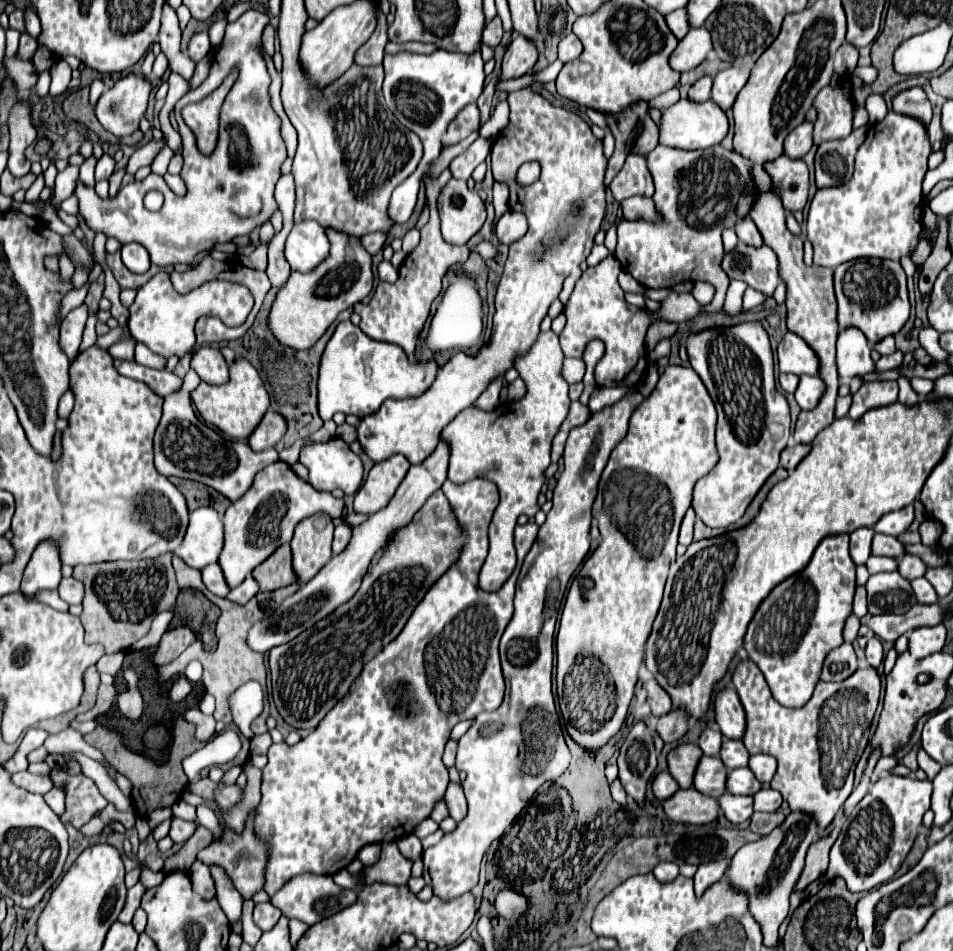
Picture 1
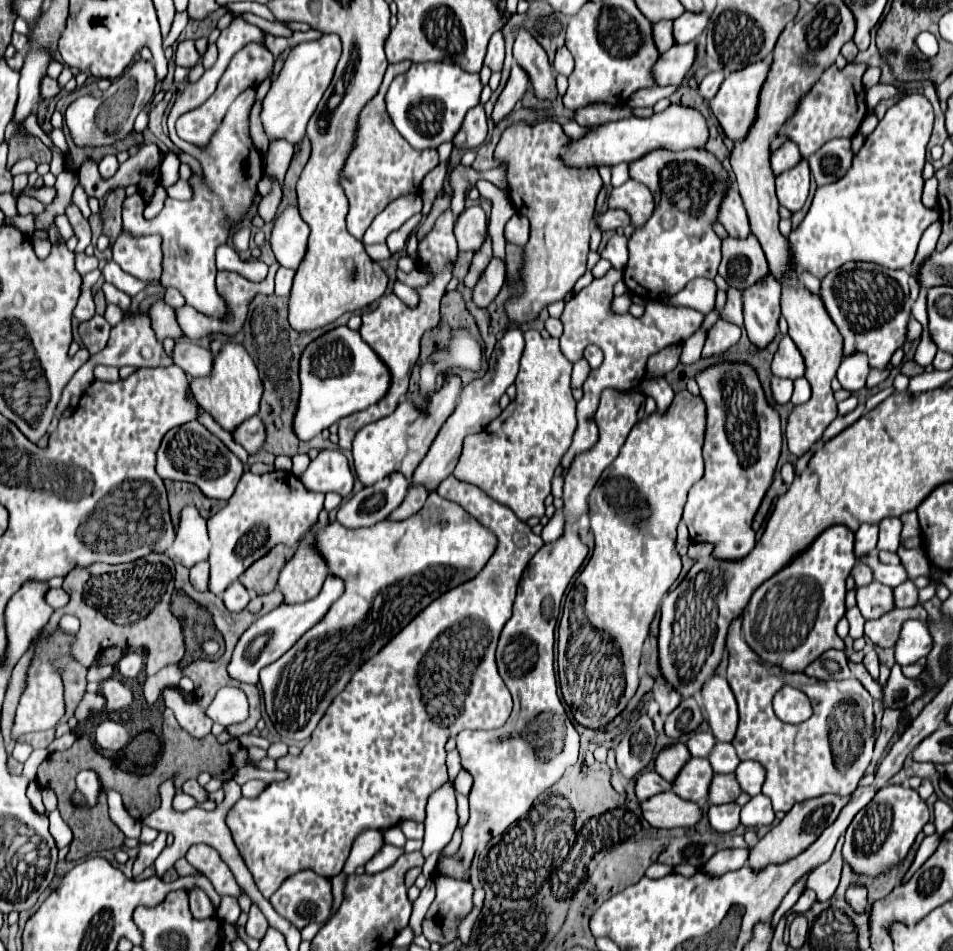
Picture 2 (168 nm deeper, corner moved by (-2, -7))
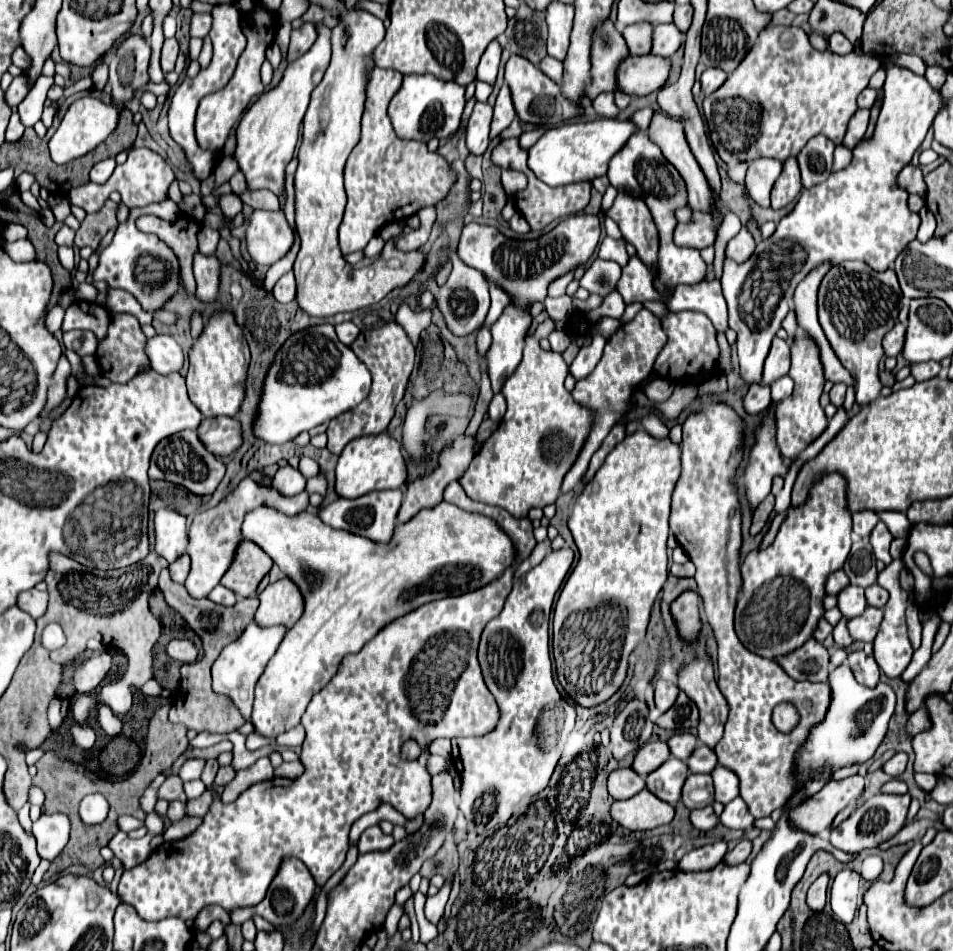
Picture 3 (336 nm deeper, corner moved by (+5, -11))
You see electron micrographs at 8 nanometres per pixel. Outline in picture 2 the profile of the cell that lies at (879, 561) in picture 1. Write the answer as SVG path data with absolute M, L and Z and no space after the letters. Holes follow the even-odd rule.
M858 563L858 565L854 565L852 577L856 579L856 585L858 585L858 587L868 585L868 583L874 581L874 573L872 573L872 569L870 569L866 563Z

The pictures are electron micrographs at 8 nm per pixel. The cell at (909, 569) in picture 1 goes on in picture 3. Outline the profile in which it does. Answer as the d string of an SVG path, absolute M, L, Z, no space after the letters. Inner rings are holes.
M855 543L855 547L851 549L851 555L843 565L843 571L847 573L849 583L857 587L869 587L877 579L877 569L873 565L871 551L865 549L863 543Z

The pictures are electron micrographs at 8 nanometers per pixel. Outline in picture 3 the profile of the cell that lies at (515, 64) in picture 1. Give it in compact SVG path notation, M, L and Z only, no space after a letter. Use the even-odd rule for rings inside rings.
M503 85L495 103L495 115L493 115L493 123L491 123L491 139L495 139L501 131L505 131L511 121L515 119L515 107L511 101L511 93L509 87Z

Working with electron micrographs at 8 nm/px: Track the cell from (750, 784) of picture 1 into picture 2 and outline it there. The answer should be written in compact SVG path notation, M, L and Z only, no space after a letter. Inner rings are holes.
M734 773L714 775L712 787L710 787L710 799L712 799L712 803L732 803L740 795L742 795L740 783L736 781Z

